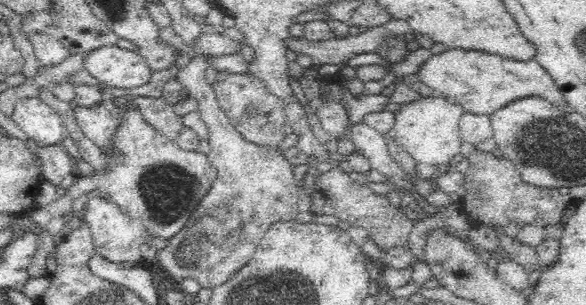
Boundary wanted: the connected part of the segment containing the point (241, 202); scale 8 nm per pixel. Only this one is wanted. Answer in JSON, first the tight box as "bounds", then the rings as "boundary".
{"bounds":[157,56,302,289],"boundary":[[[195,56],[179,70],[177,80],[207,126],[210,151],[206,155],[217,169],[217,176],[186,227],[170,238],[164,249],[157,251],[157,257],[160,268],[170,277],[180,281],[190,277],[201,287],[212,289],[250,263],[260,240],[274,223],[296,220],[302,189],[294,176],[296,165],[286,160],[278,146],[250,143],[236,131],[221,111],[212,85],[204,78],[208,67],[210,62],[206,57]]]}

